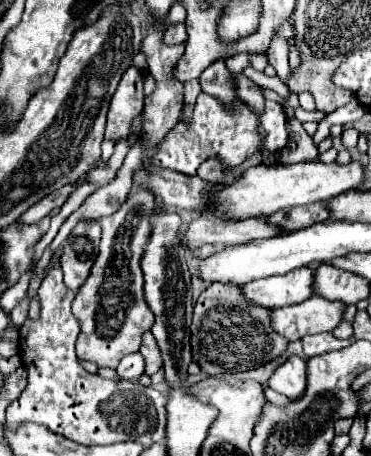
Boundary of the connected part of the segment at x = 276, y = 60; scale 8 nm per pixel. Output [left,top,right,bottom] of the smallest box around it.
[267,19,293,81]

